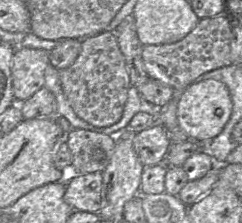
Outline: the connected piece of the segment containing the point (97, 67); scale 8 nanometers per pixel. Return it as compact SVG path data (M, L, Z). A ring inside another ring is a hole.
M103 31L83 39L75 62L59 70L59 77L64 96L79 118L96 127L108 127L120 120L131 82L115 32Z

